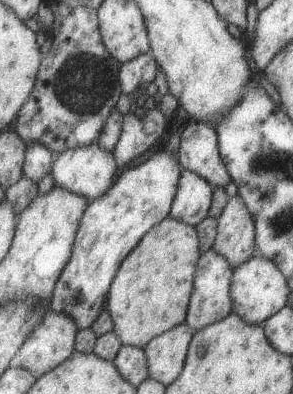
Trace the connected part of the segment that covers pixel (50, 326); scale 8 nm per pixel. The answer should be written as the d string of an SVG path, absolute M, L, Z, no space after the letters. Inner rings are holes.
M49 309L40 324L35 326L31 335L25 339L25 343L19 348L19 365L21 368L28 369L37 377L45 375L48 371L53 371L68 357L73 355L76 346L76 335L78 332L77 324L72 317L64 313L55 313Z

